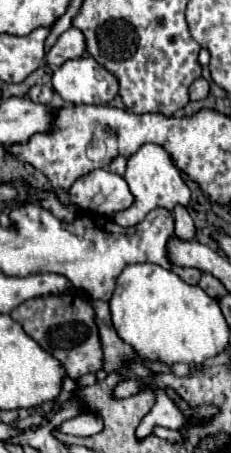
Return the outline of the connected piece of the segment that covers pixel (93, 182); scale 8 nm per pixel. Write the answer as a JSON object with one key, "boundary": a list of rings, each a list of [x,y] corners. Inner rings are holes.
{"boundary":[[[96,169],[80,177],[68,193],[72,203],[76,203],[80,209],[104,217],[112,217],[114,213],[124,211],[134,203],[134,195],[130,193],[124,177],[106,169]]]}

